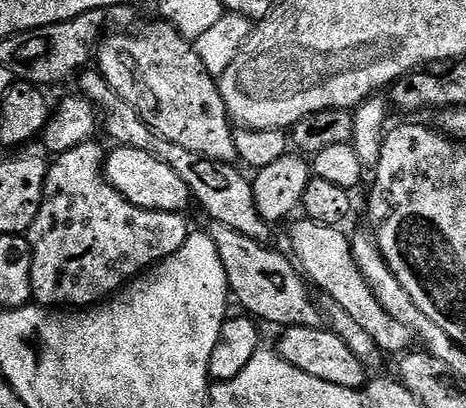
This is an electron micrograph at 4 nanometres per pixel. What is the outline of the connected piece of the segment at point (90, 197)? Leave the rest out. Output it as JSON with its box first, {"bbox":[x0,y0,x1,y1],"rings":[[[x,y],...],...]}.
{"bbox":[27,139,191,310],"rings":[[[96,139],[88,140],[83,146],[75,146],[71,150],[60,153],[50,163],[49,173],[45,176],[45,196],[41,199],[39,214],[35,214],[35,222],[30,226],[27,233],[29,244],[33,248],[33,257],[31,258],[31,290],[33,291],[33,300],[41,306],[53,306],[49,304],[58,304],[61,310],[84,310],[90,306],[96,306],[102,302],[108,301],[109,297],[120,292],[122,288],[131,280],[136,280],[143,272],[149,271],[154,264],[160,264],[171,254],[175,254],[185,244],[185,239],[189,237],[191,225],[184,219],[186,218],[180,212],[156,212],[147,210],[132,204],[115,186],[109,184],[105,176],[105,161],[107,159],[106,149],[101,149],[97,145]]]}

